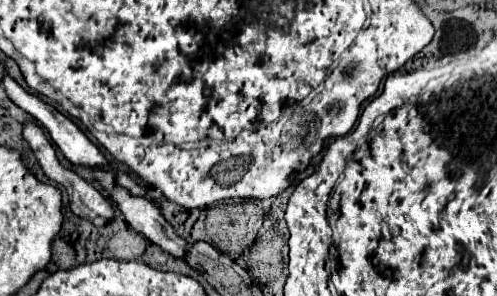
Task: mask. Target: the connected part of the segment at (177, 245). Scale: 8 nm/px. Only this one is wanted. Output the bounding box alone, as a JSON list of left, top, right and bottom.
[94,171,190,259]

